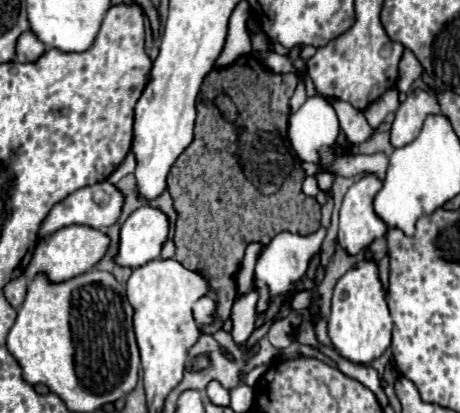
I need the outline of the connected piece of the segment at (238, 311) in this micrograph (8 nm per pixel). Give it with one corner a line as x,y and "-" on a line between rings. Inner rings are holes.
252,287
250,291
242,293
230,309
230,321
232,321
232,337
236,343
244,345
252,329
256,327
256,303
258,303
258,291

